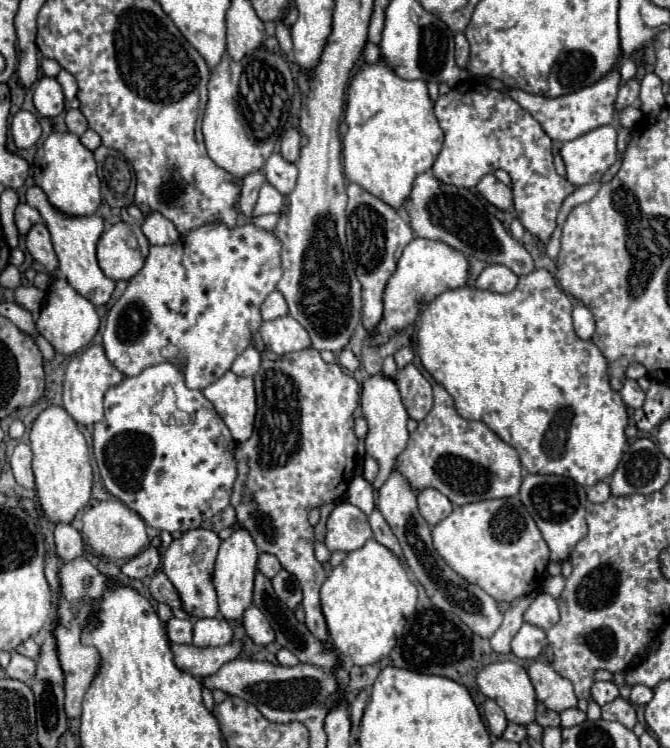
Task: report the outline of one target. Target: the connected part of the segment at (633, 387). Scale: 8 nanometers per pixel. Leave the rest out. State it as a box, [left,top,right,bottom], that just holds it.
[620,378,644,408]

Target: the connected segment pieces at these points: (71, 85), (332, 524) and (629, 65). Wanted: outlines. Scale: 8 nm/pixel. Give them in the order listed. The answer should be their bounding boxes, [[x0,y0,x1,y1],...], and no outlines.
[[56,70,78,102],[324,502,372,552],[620,58,636,86]]

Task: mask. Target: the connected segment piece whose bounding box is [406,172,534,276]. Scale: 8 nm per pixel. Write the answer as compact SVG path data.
M424 172L414 182L406 210L410 214L410 226L420 238L440 240L462 252L466 258L478 258L486 264L504 264L516 276L524 276L534 270L534 262L528 250L518 240L514 240L502 222L486 212L484 204L466 188L444 184L430 172Z

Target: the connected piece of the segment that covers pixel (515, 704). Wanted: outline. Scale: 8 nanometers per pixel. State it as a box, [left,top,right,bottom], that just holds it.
[478,662,536,726]

